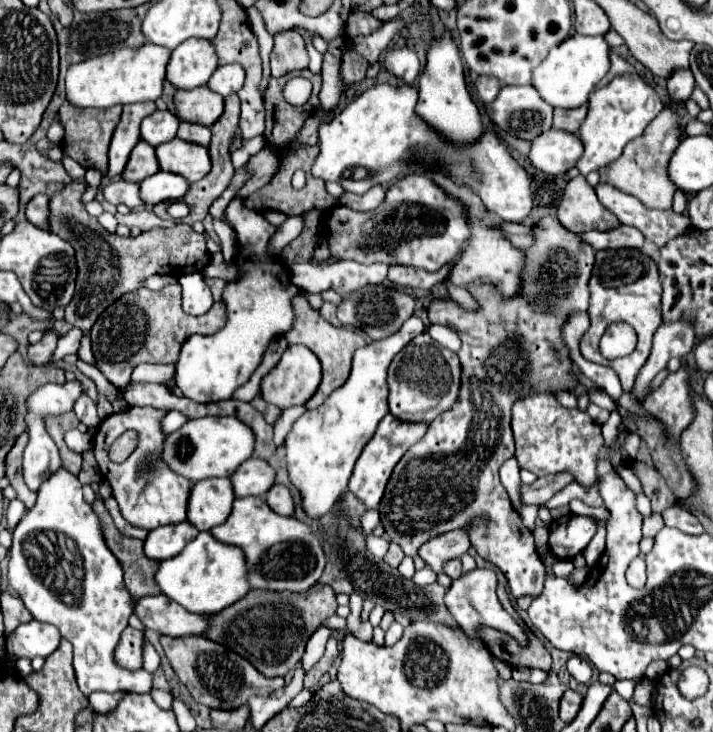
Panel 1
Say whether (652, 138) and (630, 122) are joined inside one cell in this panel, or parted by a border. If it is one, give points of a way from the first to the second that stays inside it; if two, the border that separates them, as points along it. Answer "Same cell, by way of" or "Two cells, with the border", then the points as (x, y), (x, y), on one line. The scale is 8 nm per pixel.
Two cells, with the border (598, 171), (600, 168), (615, 162), (622, 155), (624, 148), (632, 140), (639, 138), (644, 133), (648, 124), (665, 108), (666, 102)

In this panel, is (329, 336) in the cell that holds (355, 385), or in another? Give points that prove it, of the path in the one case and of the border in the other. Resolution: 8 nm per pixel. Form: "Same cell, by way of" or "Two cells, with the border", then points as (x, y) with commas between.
Two cells, with the border (307, 410), (319, 408), (334, 390), (337, 390), (346, 383), (348, 376), (350, 376), (354, 352), (358, 348), (365, 346), (368, 340)

